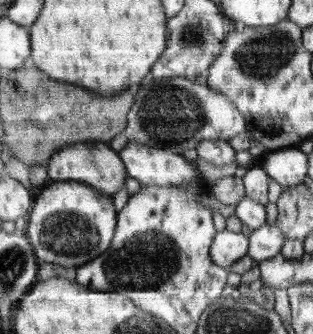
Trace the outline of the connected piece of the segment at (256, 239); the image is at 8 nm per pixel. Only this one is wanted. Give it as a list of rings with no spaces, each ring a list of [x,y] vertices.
[[[266,222],[263,227],[248,232],[250,238],[248,256],[252,256],[258,263],[280,254],[287,239],[276,223],[268,224]]]

